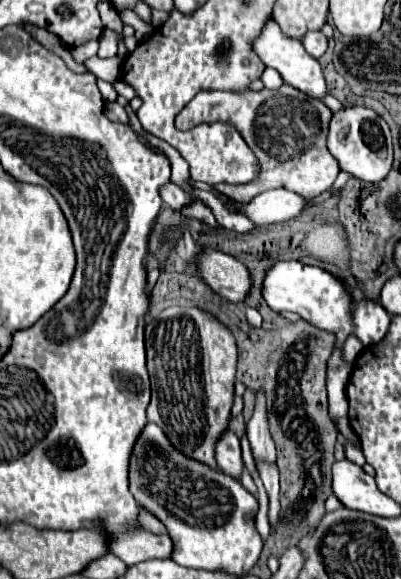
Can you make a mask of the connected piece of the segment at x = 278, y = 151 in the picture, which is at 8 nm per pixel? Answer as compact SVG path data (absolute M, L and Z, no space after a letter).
M282 84L282 88L262 88L260 92L200 90L176 116L174 126L178 130L190 130L202 122L226 122L238 130L238 134L256 154L260 172L250 184L216 184L212 188L224 194L228 200L246 204L260 192L272 188L284 188L302 198L314 198L334 184L338 164L334 164L334 158L330 152L326 152L326 124L330 122L330 116L332 112L324 106L324 102Z

